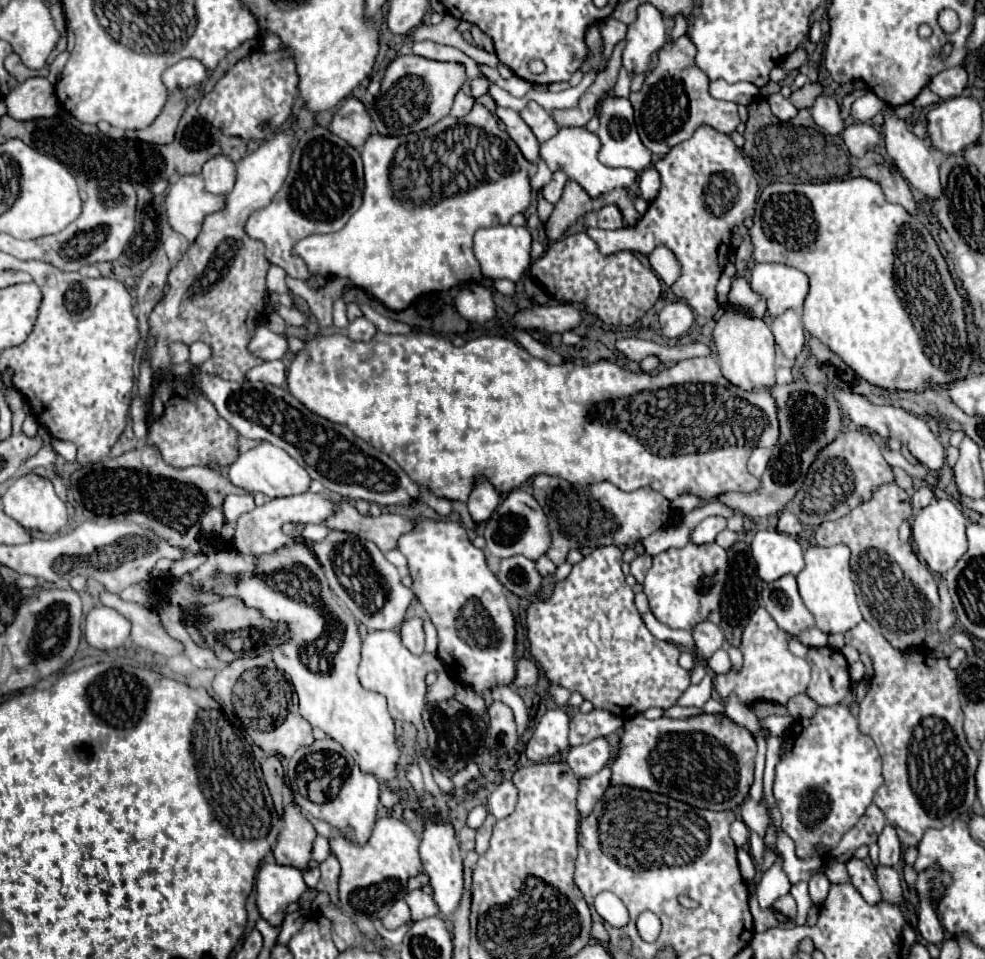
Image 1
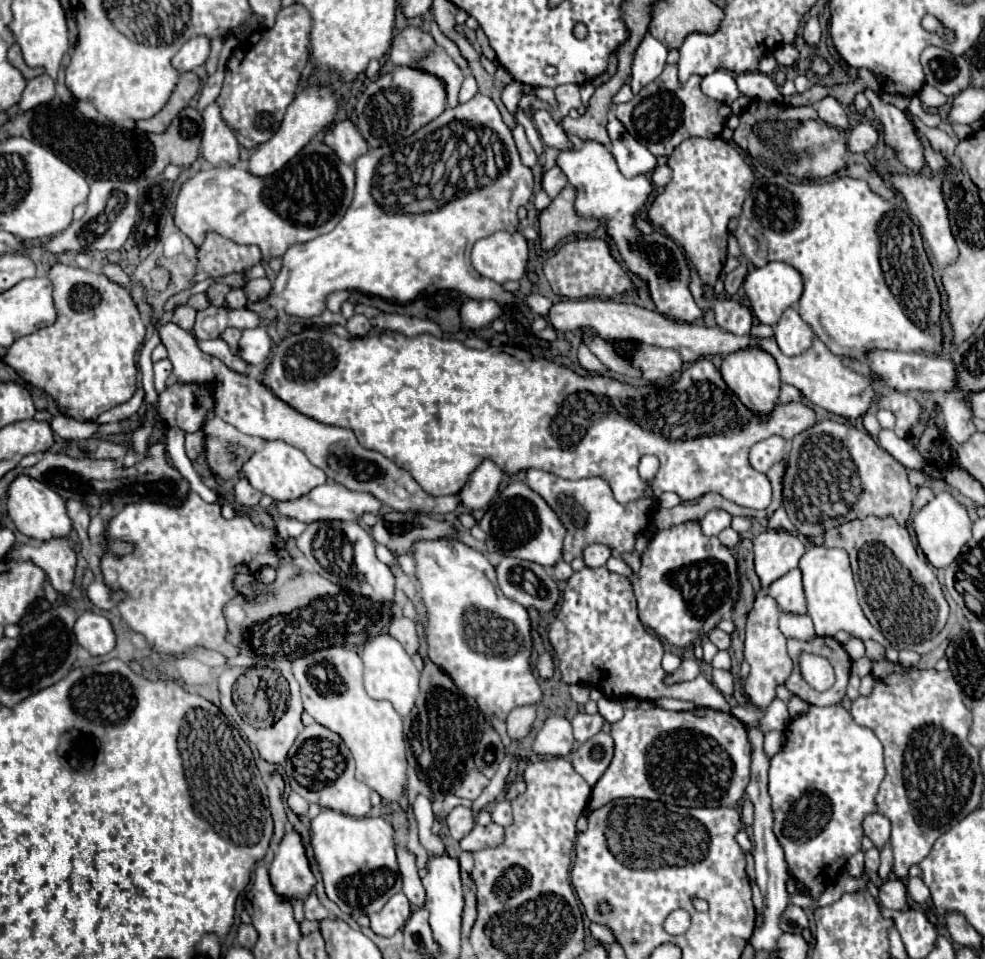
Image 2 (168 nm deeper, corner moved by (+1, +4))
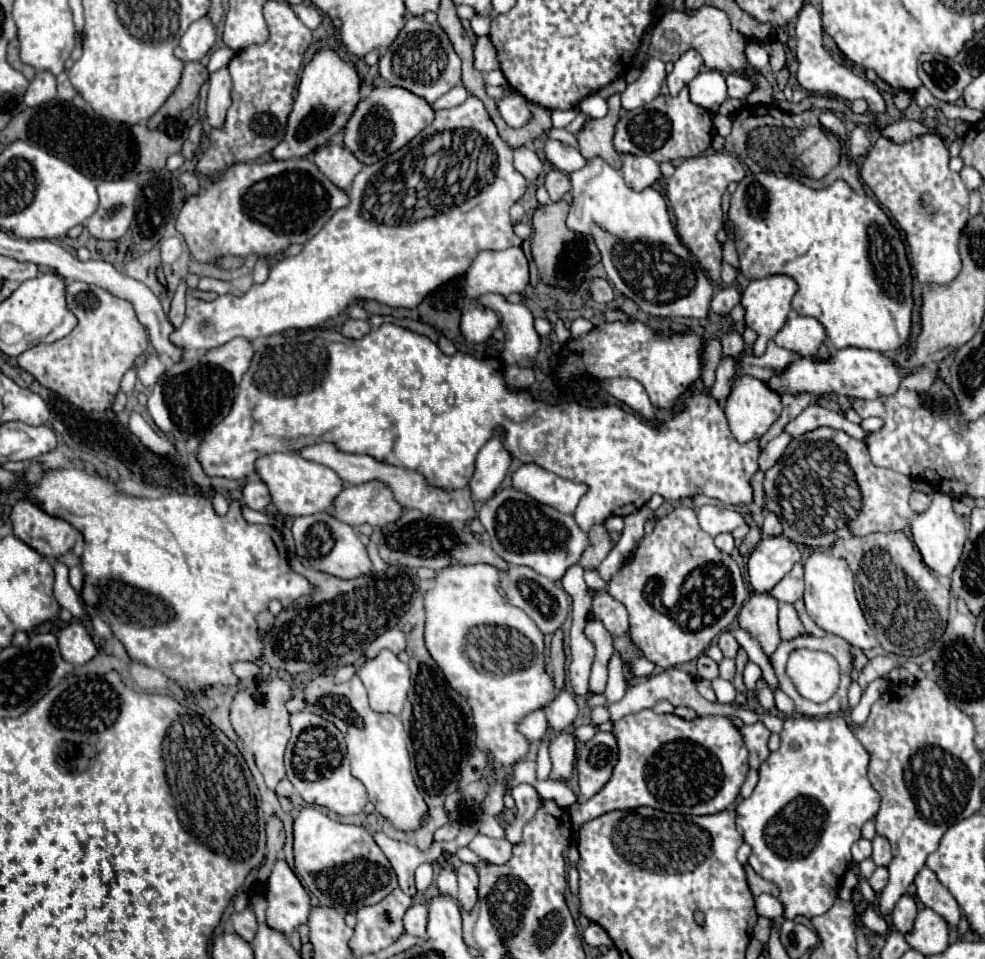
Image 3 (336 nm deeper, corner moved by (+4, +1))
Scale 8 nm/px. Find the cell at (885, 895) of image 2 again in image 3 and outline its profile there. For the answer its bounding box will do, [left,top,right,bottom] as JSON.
[891,895,917,933]

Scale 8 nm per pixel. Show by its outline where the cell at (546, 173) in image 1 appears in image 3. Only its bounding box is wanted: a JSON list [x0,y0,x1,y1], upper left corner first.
[497,87,531,127]

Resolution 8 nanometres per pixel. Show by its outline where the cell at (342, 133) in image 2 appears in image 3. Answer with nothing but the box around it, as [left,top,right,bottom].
[315,145,363,191]

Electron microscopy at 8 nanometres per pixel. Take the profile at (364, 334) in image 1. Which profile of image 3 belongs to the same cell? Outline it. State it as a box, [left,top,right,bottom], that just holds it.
[341,319,371,339]

